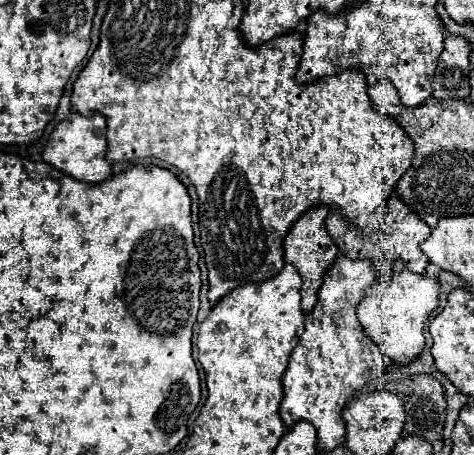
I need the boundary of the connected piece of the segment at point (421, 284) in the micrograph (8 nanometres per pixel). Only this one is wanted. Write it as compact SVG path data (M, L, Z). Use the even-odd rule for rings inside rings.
M395 260L393 264L393 278L389 284L379 286L373 280L367 286L363 300L357 306L357 318L363 324L365 332L377 342L381 352L399 364L409 364L413 358L419 356L425 338L423 326L439 304L439 280L431 276L421 276L405 268L403 260Z

